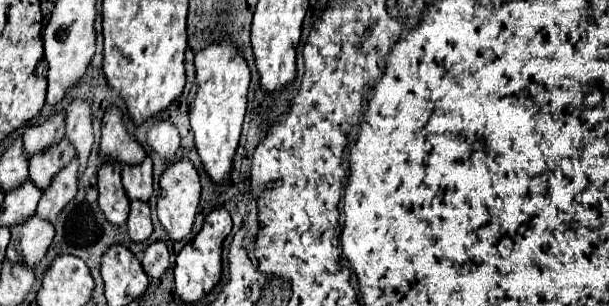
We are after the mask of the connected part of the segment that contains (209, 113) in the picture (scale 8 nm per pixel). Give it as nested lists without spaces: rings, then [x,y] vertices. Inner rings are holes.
[[[213,43],[195,55],[195,69],[197,75],[189,93],[189,121],[195,133],[195,147],[211,181],[225,185],[231,179],[233,155],[245,117],[249,67],[231,43]]]

